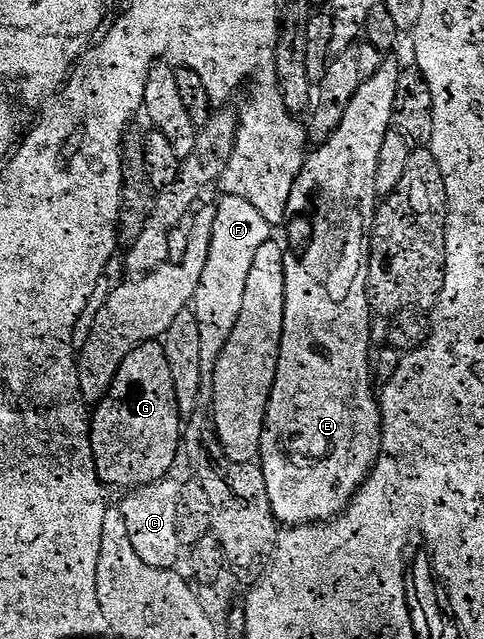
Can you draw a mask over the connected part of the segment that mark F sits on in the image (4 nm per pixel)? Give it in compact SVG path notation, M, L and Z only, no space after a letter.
M228 195L216 202L218 215L215 218L214 235L211 237L210 254L207 255L206 267L203 268L201 285L195 298L195 312L199 319L199 333L203 335L203 387L202 402L213 400L213 372L217 366L223 347L227 347L227 339L231 339L231 331L235 331L235 323L239 319L239 311L243 311L243 294L247 292L247 275L251 275L251 263L255 263L255 255L259 247L269 240L271 226L267 219L247 199L239 199Z

